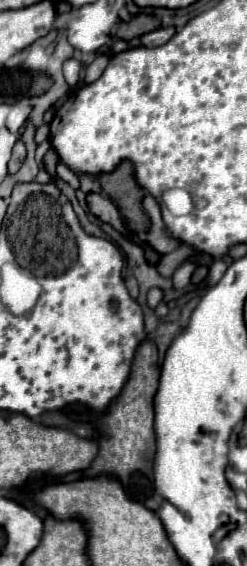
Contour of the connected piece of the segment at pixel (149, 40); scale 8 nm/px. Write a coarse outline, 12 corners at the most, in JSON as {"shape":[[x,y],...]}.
{"shape":[[157,28],[141,36],[141,44],[161,46],[173,34],[175,28]]}

